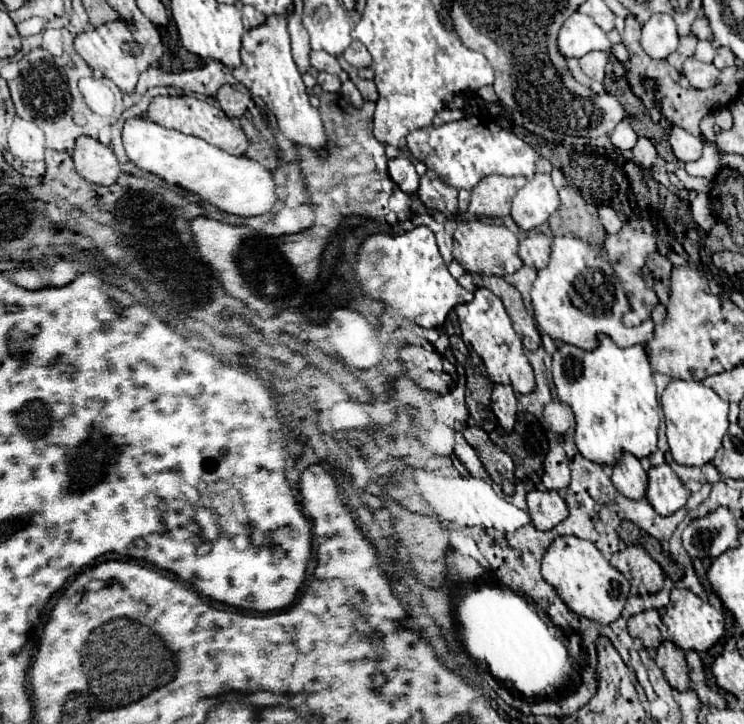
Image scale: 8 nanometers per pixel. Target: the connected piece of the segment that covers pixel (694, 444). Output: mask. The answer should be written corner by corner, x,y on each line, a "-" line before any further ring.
674,379
660,397
662,419
660,426
666,423
666,437
672,451
672,457
678,465
706,465
714,459
718,447
722,445
722,437
728,431
728,403
720,399
710,387
702,385
700,381
682,381

